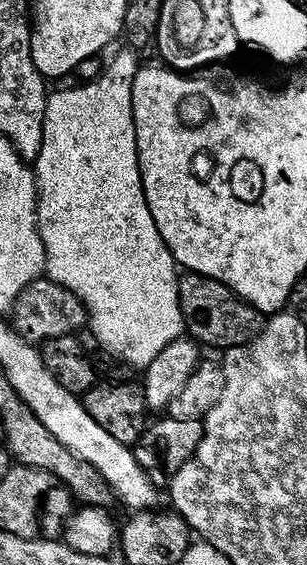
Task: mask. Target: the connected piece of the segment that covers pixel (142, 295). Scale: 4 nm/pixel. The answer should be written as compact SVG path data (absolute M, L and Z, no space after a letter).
M121 51L108 60L107 70L97 79L48 92L35 174L37 228L45 246L44 274L83 301L88 326L110 356L144 369L171 341L182 338L183 320L177 300L179 271L155 229L139 173L133 124L133 79L138 70L136 53Z

